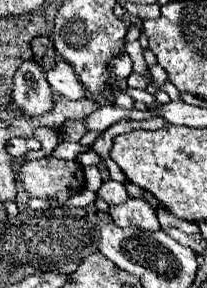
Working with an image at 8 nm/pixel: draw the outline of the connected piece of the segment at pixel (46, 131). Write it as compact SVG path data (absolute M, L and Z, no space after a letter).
M39 127L35 130L35 136L42 141L42 148L39 151L31 151L25 155L25 160L40 159L50 156L55 147L62 141L62 136L58 131L47 127Z

